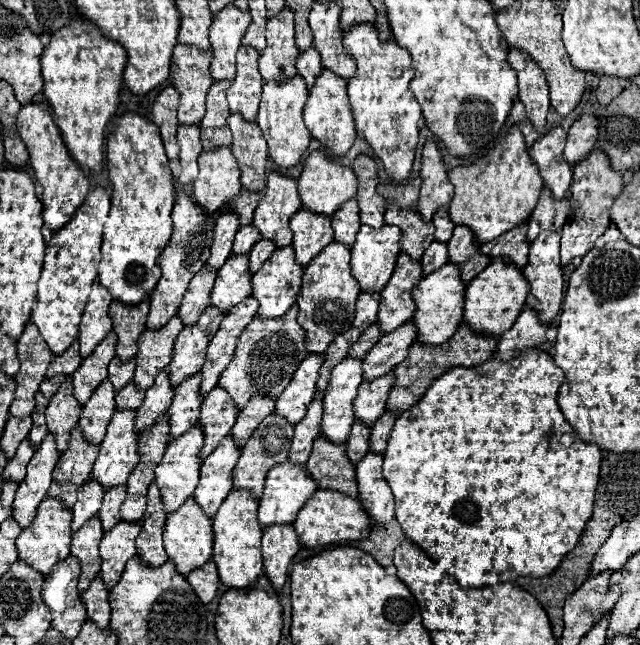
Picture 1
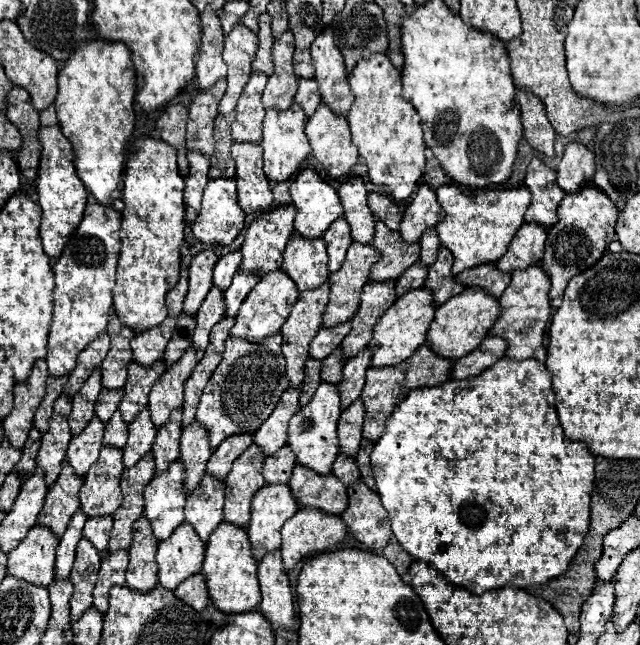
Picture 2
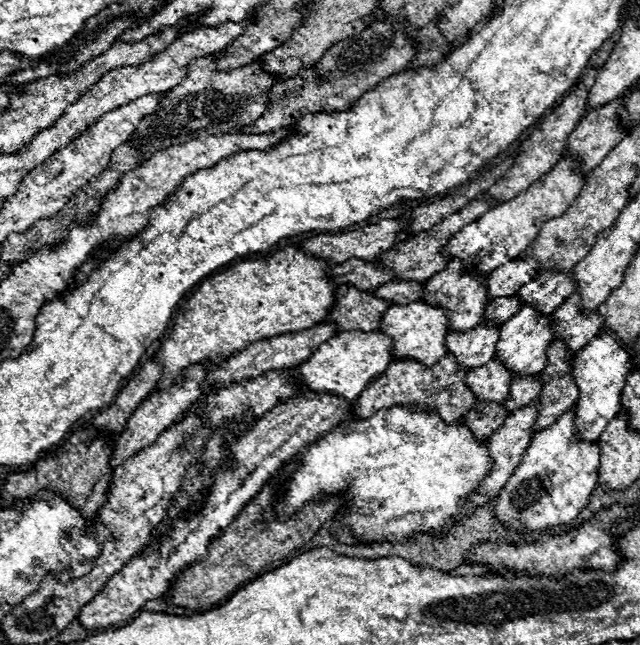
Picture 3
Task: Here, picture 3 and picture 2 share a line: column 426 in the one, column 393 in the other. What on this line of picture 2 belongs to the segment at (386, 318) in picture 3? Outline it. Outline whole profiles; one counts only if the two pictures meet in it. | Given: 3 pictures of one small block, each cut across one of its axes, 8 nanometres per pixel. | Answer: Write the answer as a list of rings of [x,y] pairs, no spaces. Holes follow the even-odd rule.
[[[420,288],[402,294],[374,326],[374,336],[368,344],[372,350],[372,366],[394,366],[410,358],[426,342],[426,332],[430,328],[430,322],[434,320],[434,312],[436,304],[434,294],[430,290]]]

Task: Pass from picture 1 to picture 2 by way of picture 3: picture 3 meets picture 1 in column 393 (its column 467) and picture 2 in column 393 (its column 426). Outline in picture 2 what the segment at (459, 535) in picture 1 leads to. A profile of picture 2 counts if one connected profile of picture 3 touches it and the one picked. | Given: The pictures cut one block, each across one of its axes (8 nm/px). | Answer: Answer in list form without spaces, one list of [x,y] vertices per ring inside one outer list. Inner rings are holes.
[[[502,358],[498,360],[490,370],[482,372],[480,376],[472,376],[466,380],[448,380],[438,386],[422,386],[414,388],[392,412],[392,416],[386,422],[386,432],[376,442],[372,454],[372,472],[378,488],[378,496],[382,500],[382,506],[386,508],[390,516],[390,524],[394,530],[394,536],[404,546],[404,550],[424,562],[430,562],[434,568],[438,568],[452,584],[470,590],[472,594],[490,592],[494,588],[502,588],[506,584],[514,586],[530,586],[530,584],[544,584],[546,580],[552,580],[554,576],[560,576],[570,560],[574,558],[574,552],[580,548],[588,524],[590,524],[590,494],[594,486],[594,454],[582,444],[572,442],[564,436],[556,406],[554,406],[554,390],[552,390],[552,374],[548,372],[544,362],[538,362],[534,358],[528,360],[510,360]]]

